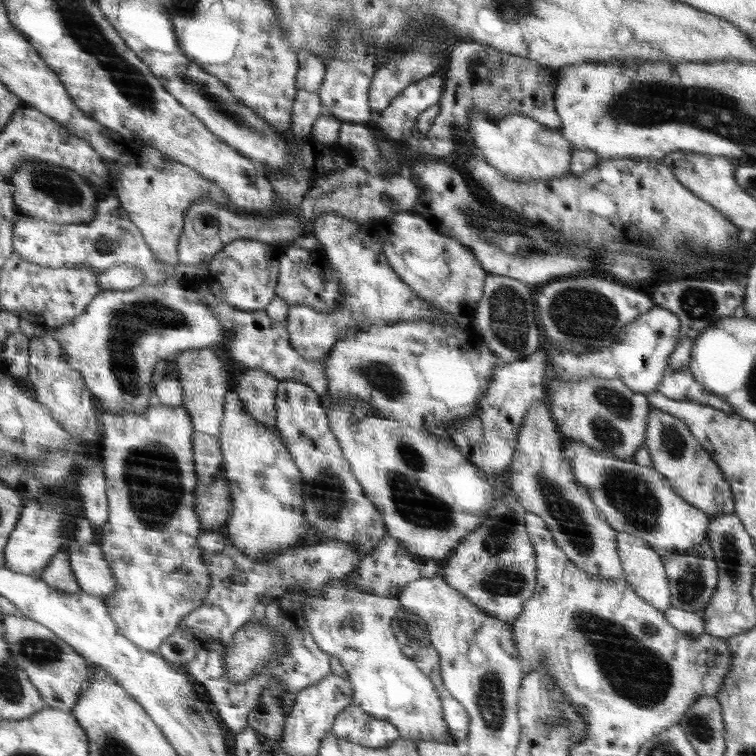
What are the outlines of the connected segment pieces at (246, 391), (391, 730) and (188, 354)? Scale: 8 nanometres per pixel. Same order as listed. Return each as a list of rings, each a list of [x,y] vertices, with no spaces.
[[[260,369],[245,371],[235,386],[250,414],[266,426],[276,428],[276,390],[279,380]]]
[[[353,704],[340,714],[332,732],[350,742],[375,749],[385,749],[401,738],[400,732],[392,723],[373,718]]]
[[[208,347],[200,350],[185,350],[175,356],[176,369],[179,372],[181,385],[184,387],[183,405],[192,415],[193,427],[196,432],[218,435],[220,422],[222,422],[222,410],[225,410],[224,398],[228,392],[226,386],[226,372],[222,368],[222,362],[214,356]]]

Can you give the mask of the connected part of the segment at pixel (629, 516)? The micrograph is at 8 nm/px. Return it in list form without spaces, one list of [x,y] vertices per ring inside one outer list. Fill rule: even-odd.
[[[565,440],[565,456],[573,466],[577,481],[589,489],[593,502],[617,529],[637,535],[661,556],[688,553],[701,546],[708,530],[708,516],[675,492],[665,475],[634,461],[613,458],[604,450],[594,450],[584,442]]]

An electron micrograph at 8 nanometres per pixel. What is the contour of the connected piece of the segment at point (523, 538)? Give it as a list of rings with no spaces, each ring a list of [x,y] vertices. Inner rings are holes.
[[[509,491],[501,497],[502,501],[498,503],[498,506],[494,506],[494,510],[490,509],[489,516],[486,517],[486,526],[478,526],[478,529],[470,533],[457,546],[456,552],[446,559],[445,563],[440,564],[438,572],[450,586],[461,591],[470,599],[470,602],[481,607],[490,616],[506,622],[514,622],[524,612],[525,602],[536,592],[537,553],[525,522],[527,511],[518,502],[518,495]]]

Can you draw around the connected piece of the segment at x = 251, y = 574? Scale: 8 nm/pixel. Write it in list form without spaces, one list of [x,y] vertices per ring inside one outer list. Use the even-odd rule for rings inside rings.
[[[224,533],[226,548],[222,553],[202,552],[202,562],[210,571],[210,583],[206,590],[206,598],[199,608],[186,614],[176,630],[176,634],[182,635],[189,641],[194,641],[198,649],[209,650],[218,653],[230,646],[233,634],[246,622],[256,618],[254,608],[260,604],[262,598],[284,597],[286,590],[294,586],[306,586],[306,588],[320,588],[328,580],[340,580],[347,578],[362,560],[362,556],[356,552],[354,546],[342,542],[342,540],[328,541],[324,543],[310,543],[304,547],[290,547],[282,549],[282,553],[272,553],[270,559],[262,561],[262,564],[248,555],[240,553],[238,547],[234,547],[228,533]]]

